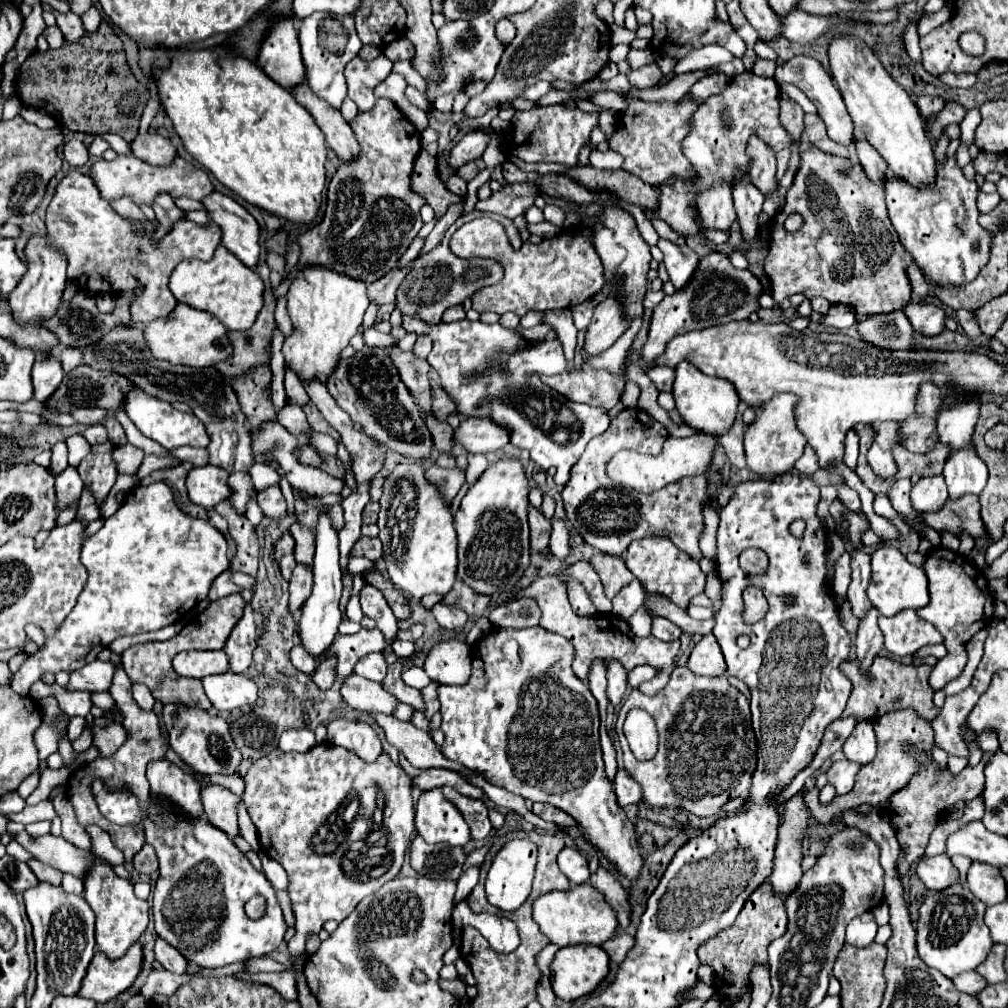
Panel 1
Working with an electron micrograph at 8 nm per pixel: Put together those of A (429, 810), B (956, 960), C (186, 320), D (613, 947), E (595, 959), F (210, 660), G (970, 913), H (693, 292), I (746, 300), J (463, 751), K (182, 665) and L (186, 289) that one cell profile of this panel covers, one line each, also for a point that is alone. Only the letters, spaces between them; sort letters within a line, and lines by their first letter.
A
B G
C
D
E
F K
H I
J
L

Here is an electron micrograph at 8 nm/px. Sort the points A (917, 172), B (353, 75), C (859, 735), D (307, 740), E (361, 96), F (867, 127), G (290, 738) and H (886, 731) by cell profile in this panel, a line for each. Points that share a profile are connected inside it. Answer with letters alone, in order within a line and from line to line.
A F
B E
C
D G
H

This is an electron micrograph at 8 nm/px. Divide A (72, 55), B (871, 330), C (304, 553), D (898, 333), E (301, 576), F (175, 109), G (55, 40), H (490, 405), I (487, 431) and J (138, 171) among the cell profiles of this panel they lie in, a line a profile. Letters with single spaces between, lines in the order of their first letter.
A
B D
C
E
F
G
H
I
J

